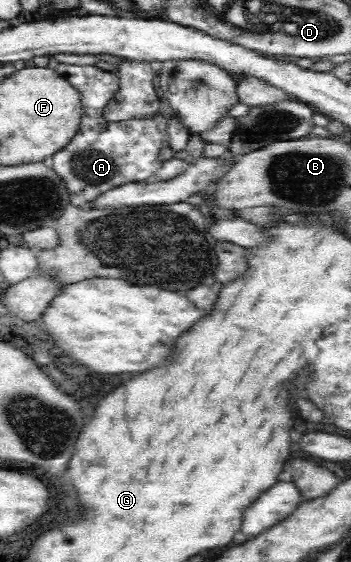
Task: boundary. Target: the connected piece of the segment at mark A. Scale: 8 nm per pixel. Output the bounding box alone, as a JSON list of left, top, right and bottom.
[51,63,169,208]

